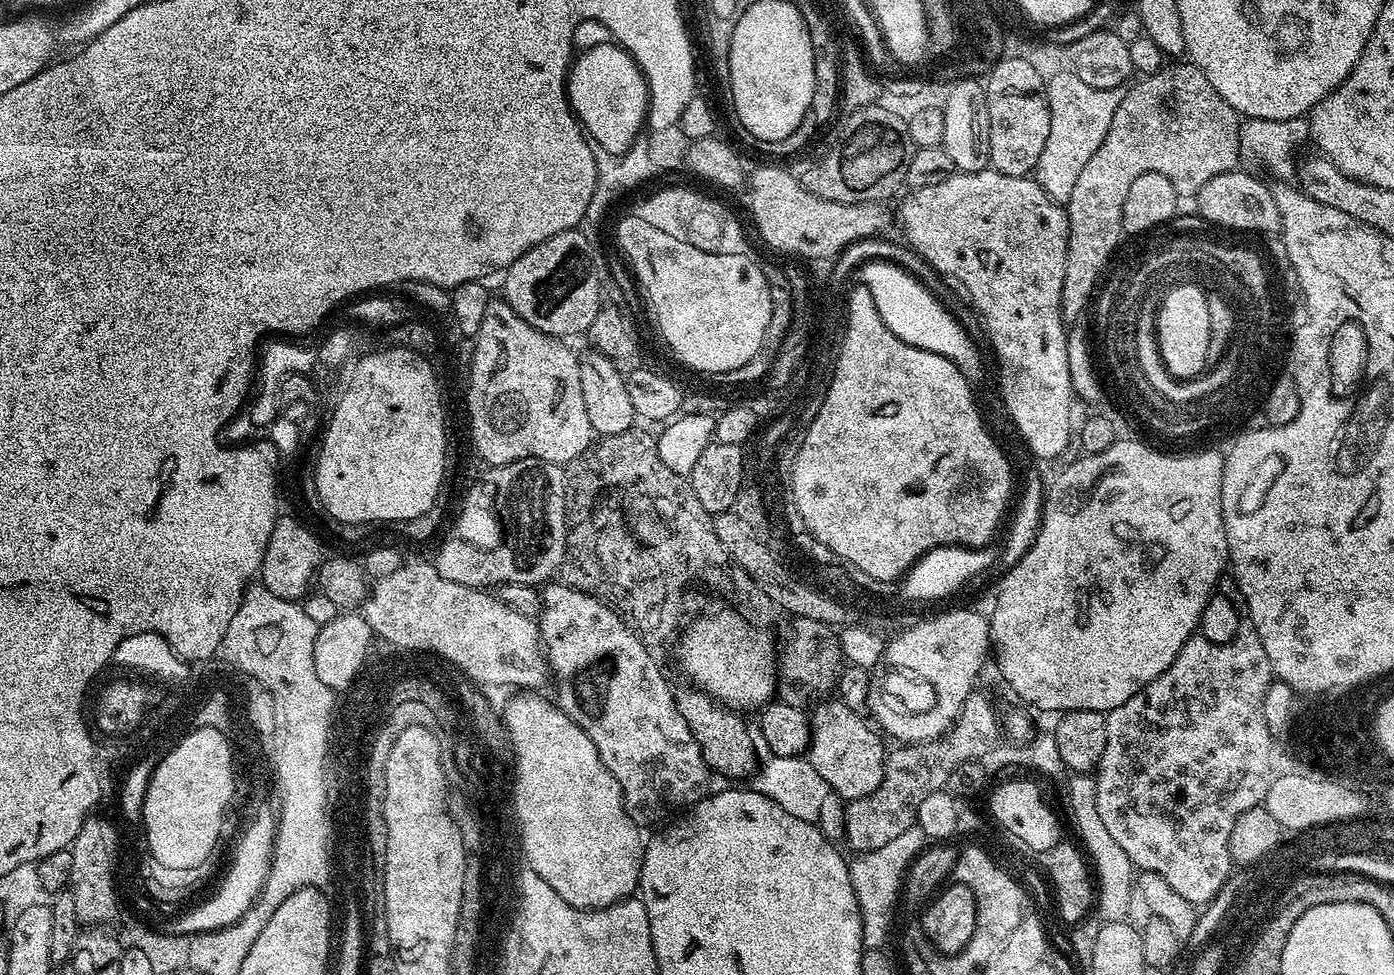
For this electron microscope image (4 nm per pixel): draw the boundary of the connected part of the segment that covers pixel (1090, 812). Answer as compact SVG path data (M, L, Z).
M1076 774L1071 778L1073 780L1068 784L1068 808L1072 811L1072 824L1080 835L1079 843L1098 881L1098 908L1100 904L1100 912L1104 915L1105 921L1124 920L1128 907L1132 904L1132 896L1134 900L1132 859L1126 854L1126 850L1122 850L1122 846L1118 846L1118 842L1114 842L1114 837L1107 832L1106 825L1098 814L1095 779L1088 774Z

